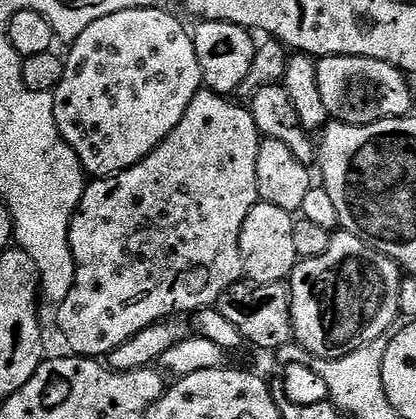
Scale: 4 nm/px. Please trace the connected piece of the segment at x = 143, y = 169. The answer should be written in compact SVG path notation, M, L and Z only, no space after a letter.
M200 90L194 97L194 101L190 101L182 121L178 121L175 129L145 159L138 161L138 165L120 171L117 175L93 178L85 186L82 201L72 218L68 238L68 244L76 262L74 289L70 289L66 301L62 301L55 308L56 323L60 326L65 341L68 342L67 350L71 354L81 357L111 356L112 351L118 349L122 341L130 341L134 333L142 333L142 329L169 317L183 316L183 311L195 313L211 307L220 300L226 289L230 289L230 285L239 283L245 278L240 238L242 237L242 225L246 225L246 216L250 213L250 209L254 209L254 205L261 202L258 189L258 149L262 136L260 130L254 125L251 110L247 106L239 107L238 104L231 103L232 101L231 98L218 95L214 91Z

